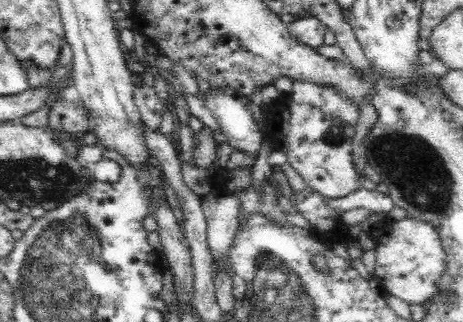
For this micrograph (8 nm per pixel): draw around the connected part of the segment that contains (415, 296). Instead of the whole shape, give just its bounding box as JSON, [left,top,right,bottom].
[374,216,447,306]

